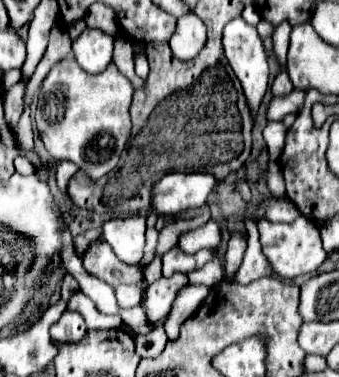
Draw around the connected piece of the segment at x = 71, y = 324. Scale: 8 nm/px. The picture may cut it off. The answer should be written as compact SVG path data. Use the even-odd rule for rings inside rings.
M66 310L62 314L62 318L50 326L50 336L58 342L78 342L82 340L82 336L86 334L86 322L82 318L82 314L78 312L70 312Z

